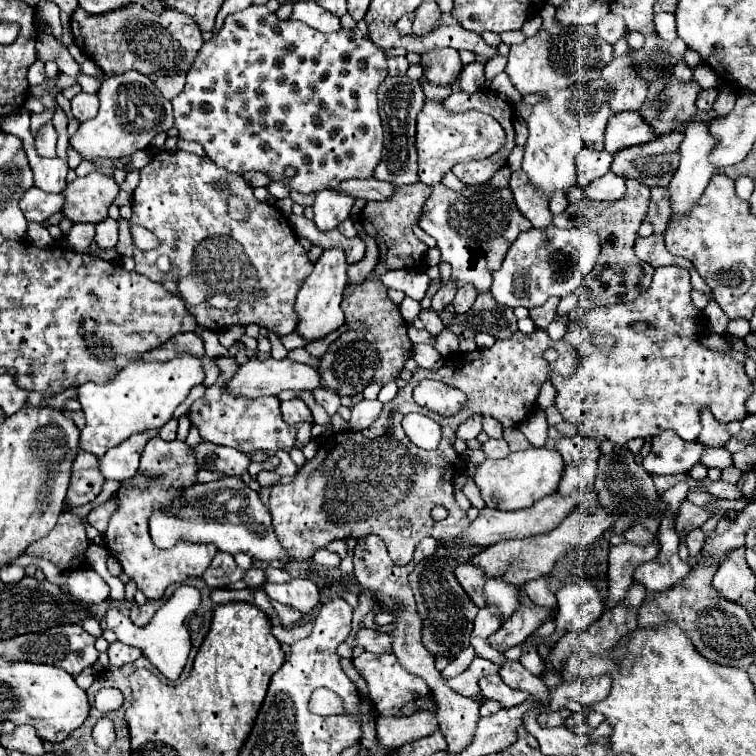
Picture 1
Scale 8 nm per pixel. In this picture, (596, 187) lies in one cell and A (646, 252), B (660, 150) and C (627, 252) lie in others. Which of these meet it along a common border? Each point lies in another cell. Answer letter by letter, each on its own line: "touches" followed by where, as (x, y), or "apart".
A: apart
B: touches (617, 174)
C: touches (611, 200)

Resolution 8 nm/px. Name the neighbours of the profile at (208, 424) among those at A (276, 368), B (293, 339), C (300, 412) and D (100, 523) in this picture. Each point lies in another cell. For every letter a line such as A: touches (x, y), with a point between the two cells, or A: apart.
A: touches (240, 395)
B: apart
C: touches (282, 416)
D: apart

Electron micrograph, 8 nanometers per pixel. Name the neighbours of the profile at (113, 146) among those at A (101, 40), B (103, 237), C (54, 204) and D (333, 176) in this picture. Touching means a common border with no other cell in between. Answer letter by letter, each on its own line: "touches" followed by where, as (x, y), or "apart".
A: touches (129, 70)
B: apart
C: apart
D: touches (172, 112)

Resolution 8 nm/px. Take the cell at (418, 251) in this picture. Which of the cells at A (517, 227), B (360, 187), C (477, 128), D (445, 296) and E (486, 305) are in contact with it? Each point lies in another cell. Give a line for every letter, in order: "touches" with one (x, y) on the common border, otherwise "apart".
A: touches (425, 200)
B: touches (385, 198)
C: touches (425, 184)
D: apart
E: apart

